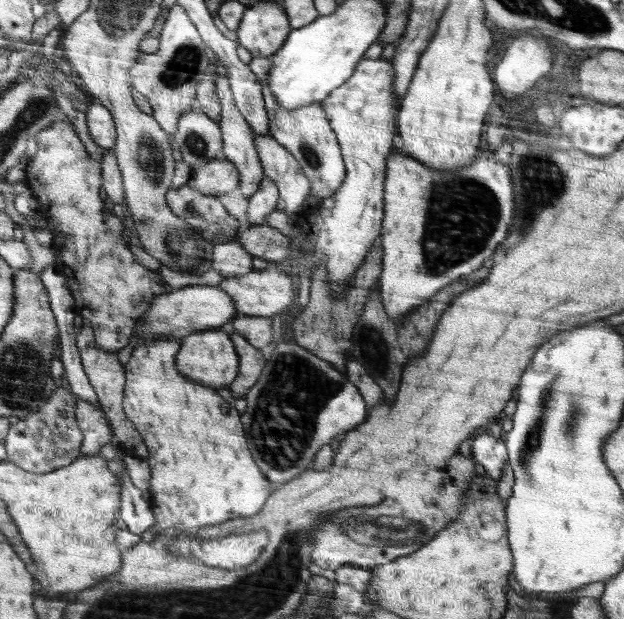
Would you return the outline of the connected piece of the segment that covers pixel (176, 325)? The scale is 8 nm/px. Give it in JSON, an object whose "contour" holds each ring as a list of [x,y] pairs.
{"contour":[[[184,286],[170,293],[157,295],[153,299],[149,311],[137,321],[132,345],[149,344],[150,341],[155,341],[164,335],[172,335],[182,341],[182,337],[192,335],[194,331],[229,326],[236,315],[238,313],[233,298],[218,286]]]}

